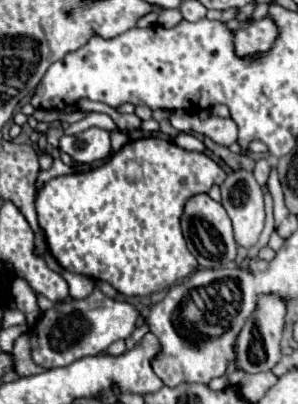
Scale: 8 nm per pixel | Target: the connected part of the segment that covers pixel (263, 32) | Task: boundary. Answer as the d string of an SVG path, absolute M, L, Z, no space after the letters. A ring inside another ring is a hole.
M270 17L254 21L254 23L250 23L248 29L236 31L236 35L234 35L236 53L240 57L254 55L254 53L264 53L272 47L272 43L276 41L276 35L278 35L276 25L272 23Z

